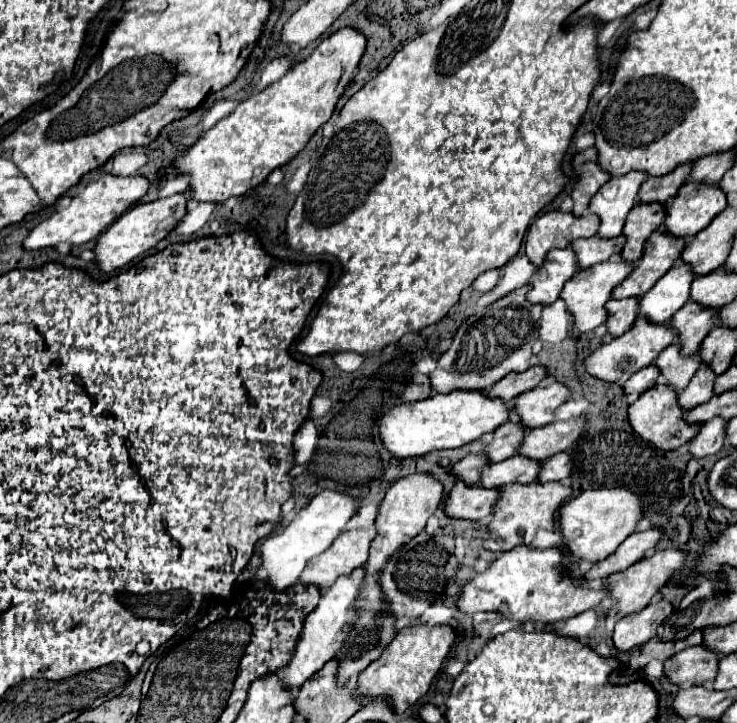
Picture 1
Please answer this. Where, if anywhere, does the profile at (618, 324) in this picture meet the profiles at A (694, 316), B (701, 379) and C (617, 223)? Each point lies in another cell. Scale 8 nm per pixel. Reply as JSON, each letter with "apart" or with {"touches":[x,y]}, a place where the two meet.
{"A":"apart","B":"apart","C":"apart"}

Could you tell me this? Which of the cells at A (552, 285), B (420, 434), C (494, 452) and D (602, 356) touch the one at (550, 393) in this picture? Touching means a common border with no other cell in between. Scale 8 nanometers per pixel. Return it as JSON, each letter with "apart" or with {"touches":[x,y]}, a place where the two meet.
{"A":"apart","B":{"touches":[511,411]},"C":{"touches":[519,423]},"D":"apart"}

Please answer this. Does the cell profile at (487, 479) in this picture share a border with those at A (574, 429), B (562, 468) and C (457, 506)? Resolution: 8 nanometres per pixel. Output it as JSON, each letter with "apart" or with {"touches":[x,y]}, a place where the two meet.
{"A":{"touches":[528,458]},"B":{"touches":[538,471]},"C":{"touches":[486,488]}}

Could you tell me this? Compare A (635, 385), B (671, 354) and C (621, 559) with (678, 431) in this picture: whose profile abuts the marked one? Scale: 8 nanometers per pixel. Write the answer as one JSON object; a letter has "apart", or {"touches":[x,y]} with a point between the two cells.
{"A":{"touches":[650,388]},"B":{"touches":[669,386]},"C":"apart"}

